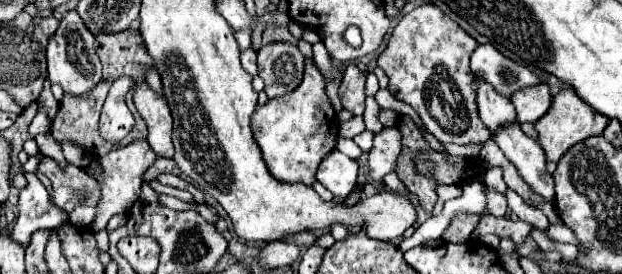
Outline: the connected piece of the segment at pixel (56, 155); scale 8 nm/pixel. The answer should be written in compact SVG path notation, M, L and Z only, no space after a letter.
M51 134L35 136L35 142L39 144L39 150L41 150L47 158L55 160L55 162L57 162L57 166L59 166L61 170L65 170L67 162L65 162L65 158L63 158L63 150L61 150L61 146L55 142L55 138L53 138Z

